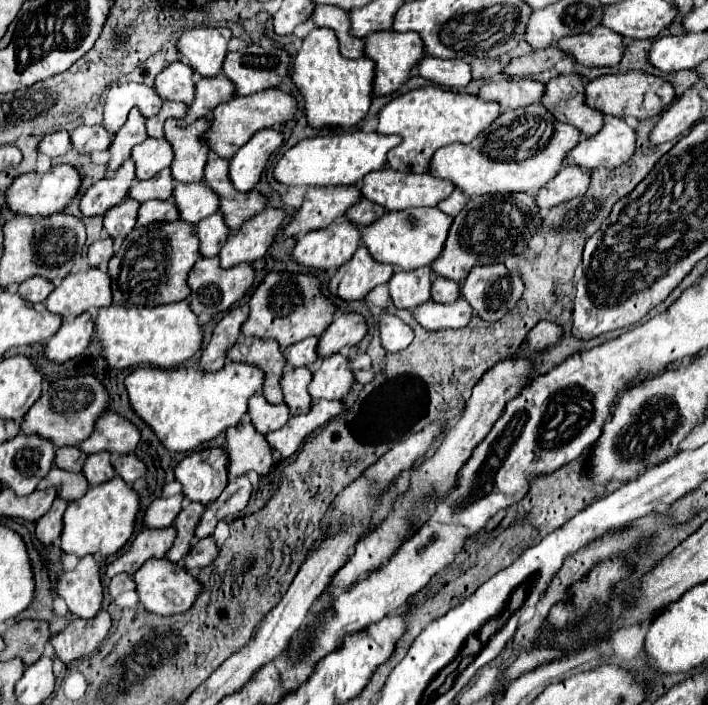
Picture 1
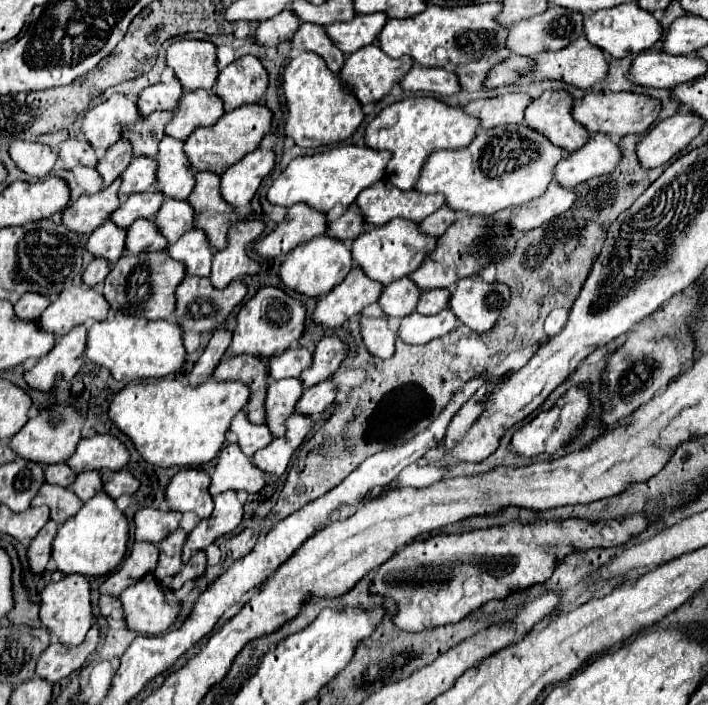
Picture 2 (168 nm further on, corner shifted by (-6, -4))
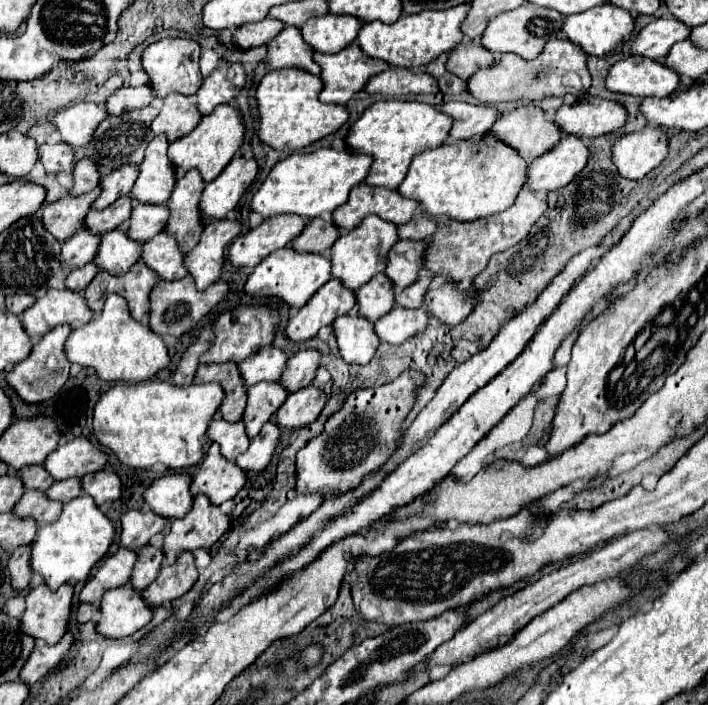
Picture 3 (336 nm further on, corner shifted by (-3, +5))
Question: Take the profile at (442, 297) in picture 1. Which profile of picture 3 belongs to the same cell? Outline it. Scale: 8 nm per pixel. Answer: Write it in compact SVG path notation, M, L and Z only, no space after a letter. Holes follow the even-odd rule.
M420 274L418 282L414 282L412 286L408 286L396 294L396 304L404 306L404 308L420 308L424 304L424 294L426 294L430 282L432 282L430 274Z

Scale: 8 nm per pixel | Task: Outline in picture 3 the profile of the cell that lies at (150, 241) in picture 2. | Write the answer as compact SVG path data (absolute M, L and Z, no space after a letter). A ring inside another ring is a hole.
M116 228L102 236L94 262L98 264L98 268L108 270L110 274L124 274L132 264L138 262L140 250L142 244L132 242L132 238L128 238L126 234L126 228Z

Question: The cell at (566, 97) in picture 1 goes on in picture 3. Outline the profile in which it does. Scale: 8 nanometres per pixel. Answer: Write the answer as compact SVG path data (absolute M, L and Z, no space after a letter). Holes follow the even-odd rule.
M518 104L512 112L502 114L492 126L496 138L522 150L524 158L536 158L556 146L562 138L560 126L546 118L536 104Z

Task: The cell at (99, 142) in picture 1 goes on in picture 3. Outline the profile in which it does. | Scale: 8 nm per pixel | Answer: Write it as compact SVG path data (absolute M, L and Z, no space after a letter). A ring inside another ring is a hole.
M66 142L58 144L42 144L40 146L40 162L44 164L46 172L58 174L58 172L68 172L74 168L74 148Z

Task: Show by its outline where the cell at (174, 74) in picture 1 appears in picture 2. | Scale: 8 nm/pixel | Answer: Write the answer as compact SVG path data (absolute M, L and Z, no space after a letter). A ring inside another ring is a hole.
M173 79L171 83L157 83L157 85L145 87L137 99L137 111L141 117L147 117L153 111L175 109L181 95L183 95L183 89L179 87L177 79Z

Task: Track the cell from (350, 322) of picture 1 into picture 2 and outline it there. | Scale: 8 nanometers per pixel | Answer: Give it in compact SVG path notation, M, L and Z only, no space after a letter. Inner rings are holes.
M337 335L323 337L317 343L317 349L313 353L311 367L307 367L307 371L303 371L303 375L299 375L303 387L309 389L319 381L329 379L339 369L345 355L347 355L347 347Z

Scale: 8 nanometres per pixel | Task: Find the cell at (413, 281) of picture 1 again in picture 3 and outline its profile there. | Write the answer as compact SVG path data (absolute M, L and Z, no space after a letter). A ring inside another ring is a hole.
M376 274L376 278L372 278L372 282L358 288L356 298L360 304L358 312L364 318L376 322L384 314L388 314L396 304L394 284L386 274Z

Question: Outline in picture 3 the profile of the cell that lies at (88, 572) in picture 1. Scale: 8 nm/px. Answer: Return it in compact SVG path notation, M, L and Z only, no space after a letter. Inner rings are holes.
M46 584L36 586L26 596L26 612L20 618L22 630L46 644L58 644L68 630L72 598L72 584L62 584L58 590L50 590Z

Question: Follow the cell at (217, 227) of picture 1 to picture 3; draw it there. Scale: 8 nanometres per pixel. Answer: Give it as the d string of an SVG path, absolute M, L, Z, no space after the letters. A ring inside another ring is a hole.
M164 232L156 234L156 238L150 238L142 246L140 256L140 260L144 260L152 270L156 270L156 274L160 274L160 278L164 280L184 278L188 274L184 258L186 254L180 250L176 238Z

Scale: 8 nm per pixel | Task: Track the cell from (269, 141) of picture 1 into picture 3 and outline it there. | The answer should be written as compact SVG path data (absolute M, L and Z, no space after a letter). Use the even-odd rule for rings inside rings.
M232 158L224 172L206 184L200 200L202 218L226 218L226 214L240 202L242 194L252 184L256 174L258 162L254 158Z

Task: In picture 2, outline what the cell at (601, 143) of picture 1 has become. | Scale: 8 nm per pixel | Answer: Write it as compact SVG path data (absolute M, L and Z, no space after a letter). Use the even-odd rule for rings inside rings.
M591 133L589 141L581 149L569 153L557 163L553 177L561 187L571 189L591 177L611 173L619 161L619 145L611 143L611 139L603 133L597 133L595 137Z

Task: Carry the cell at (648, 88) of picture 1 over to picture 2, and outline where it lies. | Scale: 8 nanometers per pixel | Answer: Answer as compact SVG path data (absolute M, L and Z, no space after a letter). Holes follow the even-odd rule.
M585 93L585 97L573 105L571 115L575 117L577 123L581 123L587 131L591 133L605 133L605 135L615 135L623 137L629 133L641 135L645 133L655 117L659 115L661 103L657 99L651 99L647 95L637 95L637 93Z

